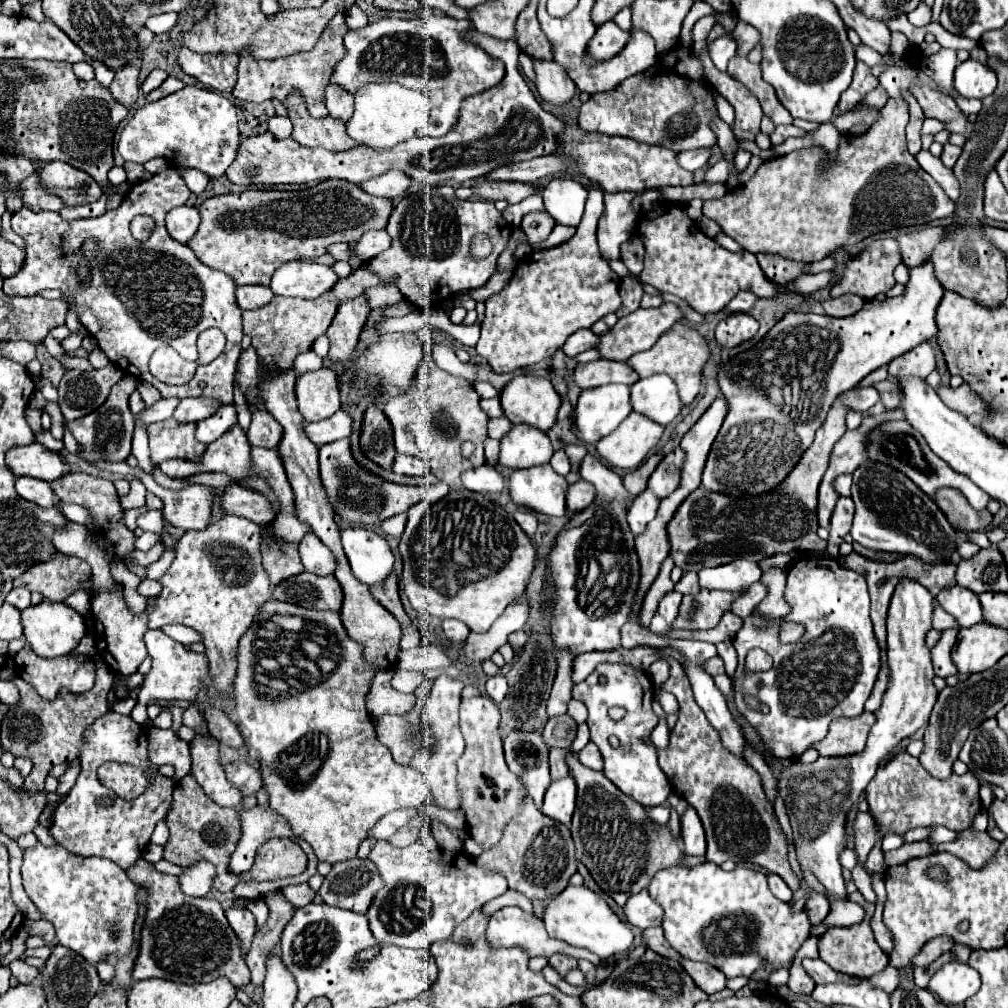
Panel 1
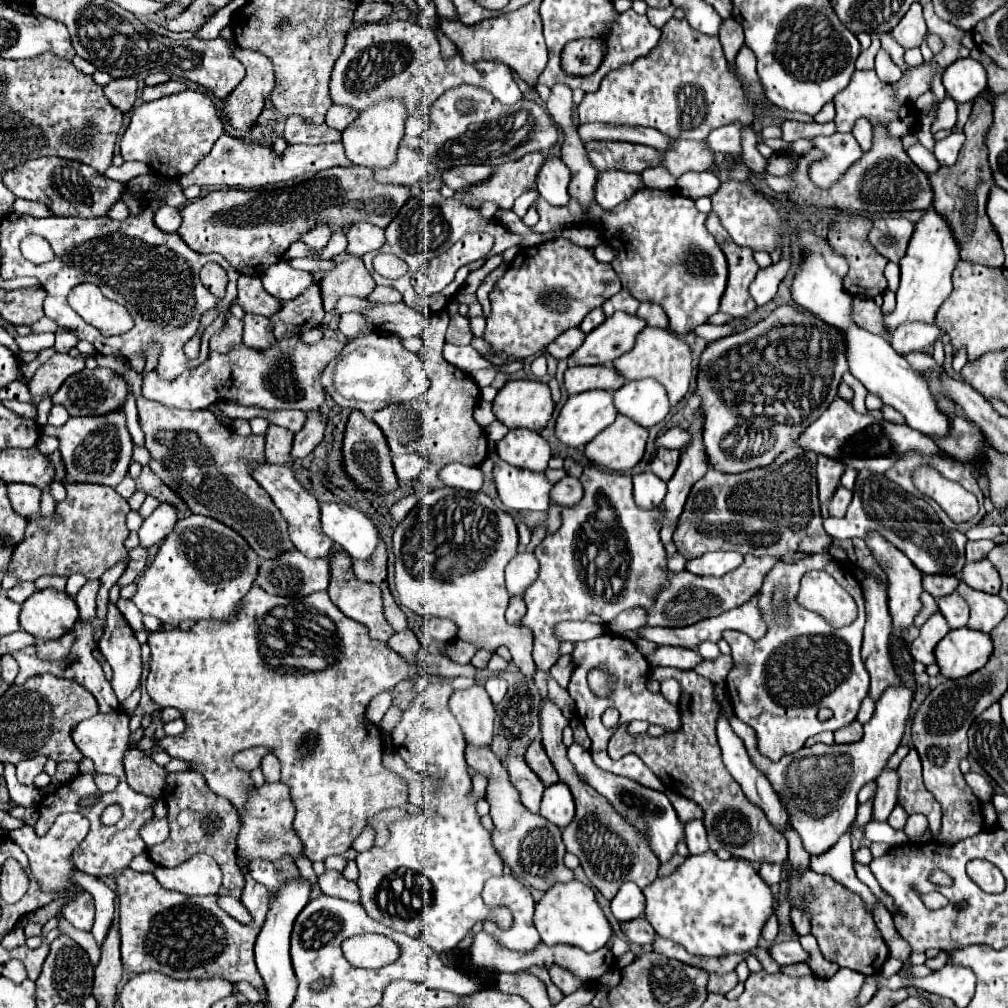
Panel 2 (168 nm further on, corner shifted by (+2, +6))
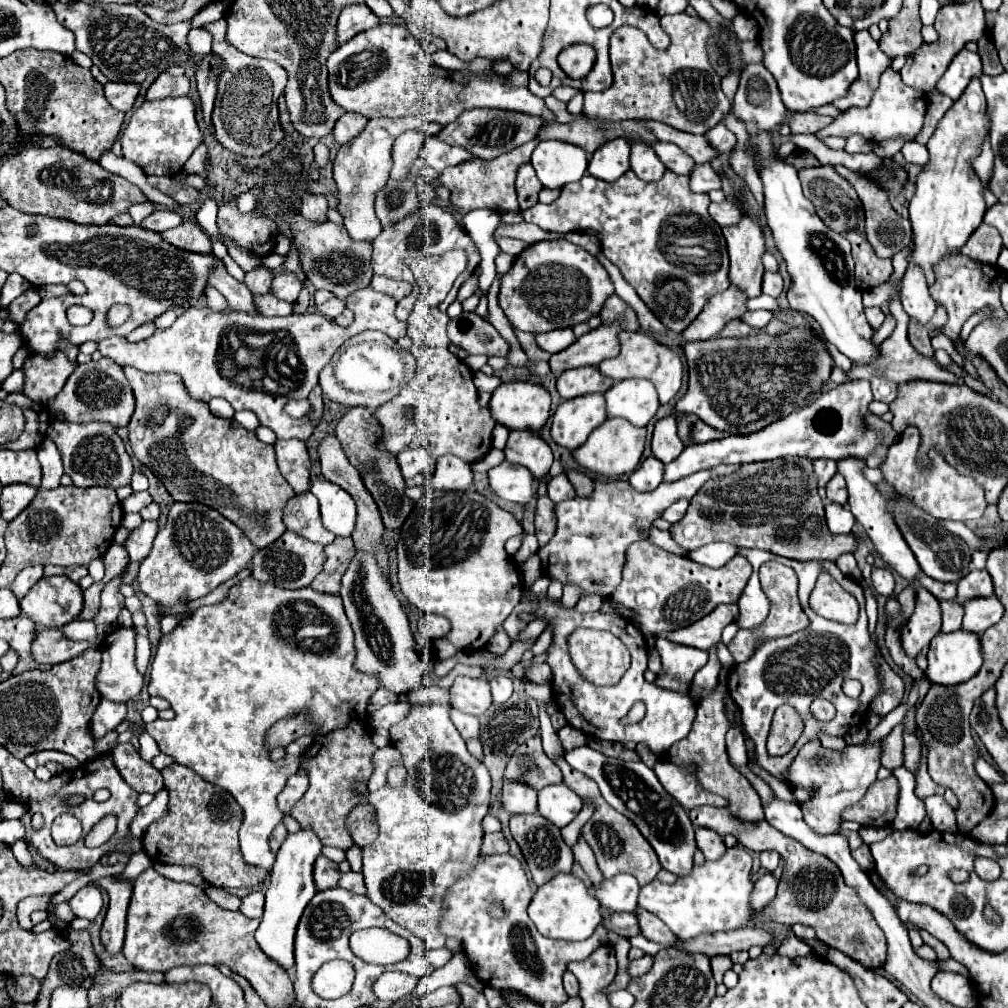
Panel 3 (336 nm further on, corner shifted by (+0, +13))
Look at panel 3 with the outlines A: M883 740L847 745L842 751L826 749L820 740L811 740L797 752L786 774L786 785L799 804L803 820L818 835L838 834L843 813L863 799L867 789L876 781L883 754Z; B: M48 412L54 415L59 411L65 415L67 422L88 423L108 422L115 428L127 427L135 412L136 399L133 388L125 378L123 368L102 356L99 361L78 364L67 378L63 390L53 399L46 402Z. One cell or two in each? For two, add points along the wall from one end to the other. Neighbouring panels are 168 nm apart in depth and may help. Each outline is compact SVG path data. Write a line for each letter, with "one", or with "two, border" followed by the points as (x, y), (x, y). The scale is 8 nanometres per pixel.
A: one
B: one

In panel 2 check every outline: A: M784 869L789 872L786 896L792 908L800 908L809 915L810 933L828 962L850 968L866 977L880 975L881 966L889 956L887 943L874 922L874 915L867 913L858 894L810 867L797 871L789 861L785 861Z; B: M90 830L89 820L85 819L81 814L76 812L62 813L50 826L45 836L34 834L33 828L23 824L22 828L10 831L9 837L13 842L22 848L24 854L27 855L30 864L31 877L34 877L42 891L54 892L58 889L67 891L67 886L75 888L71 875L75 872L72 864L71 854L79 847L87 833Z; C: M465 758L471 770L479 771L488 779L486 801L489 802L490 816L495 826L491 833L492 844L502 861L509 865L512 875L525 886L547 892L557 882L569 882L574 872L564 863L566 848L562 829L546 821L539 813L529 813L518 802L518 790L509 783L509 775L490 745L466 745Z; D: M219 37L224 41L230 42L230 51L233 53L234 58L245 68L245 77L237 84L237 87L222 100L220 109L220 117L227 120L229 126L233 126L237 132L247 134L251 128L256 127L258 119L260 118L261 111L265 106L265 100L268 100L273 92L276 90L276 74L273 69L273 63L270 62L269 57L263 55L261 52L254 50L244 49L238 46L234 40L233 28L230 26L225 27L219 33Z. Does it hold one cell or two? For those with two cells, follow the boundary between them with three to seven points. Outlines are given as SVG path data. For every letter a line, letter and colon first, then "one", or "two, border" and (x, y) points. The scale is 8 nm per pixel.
A: one
B: one
C: one
D: one

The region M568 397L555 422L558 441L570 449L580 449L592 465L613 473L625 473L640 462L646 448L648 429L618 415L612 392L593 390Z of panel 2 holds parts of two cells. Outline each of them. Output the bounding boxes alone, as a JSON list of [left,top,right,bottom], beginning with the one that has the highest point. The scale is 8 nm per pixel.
[[555,390,618,450],[581,415,648,473]]

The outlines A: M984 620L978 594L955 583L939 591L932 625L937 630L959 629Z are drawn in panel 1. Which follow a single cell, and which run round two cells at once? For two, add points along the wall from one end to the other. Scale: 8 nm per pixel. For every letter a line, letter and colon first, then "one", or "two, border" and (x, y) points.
A: two, border (936, 603), (953, 616), (960, 626)

